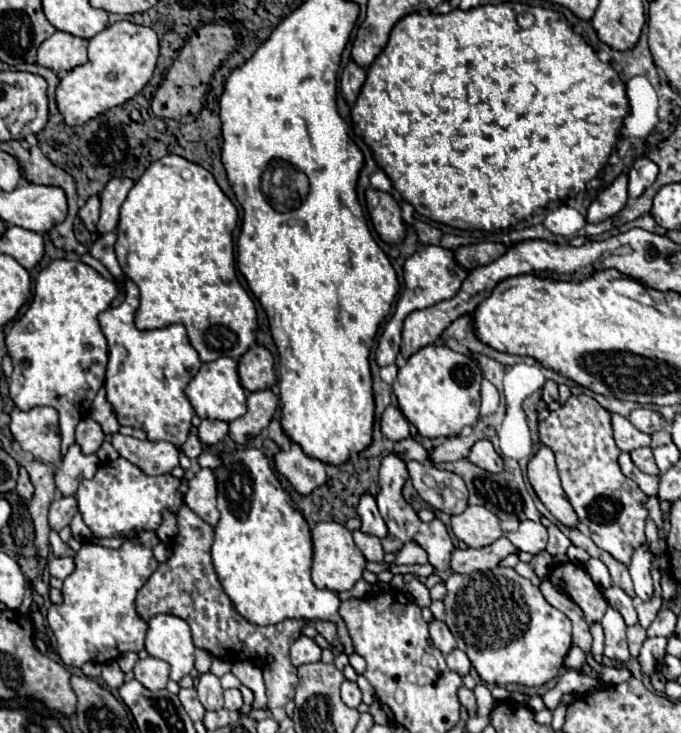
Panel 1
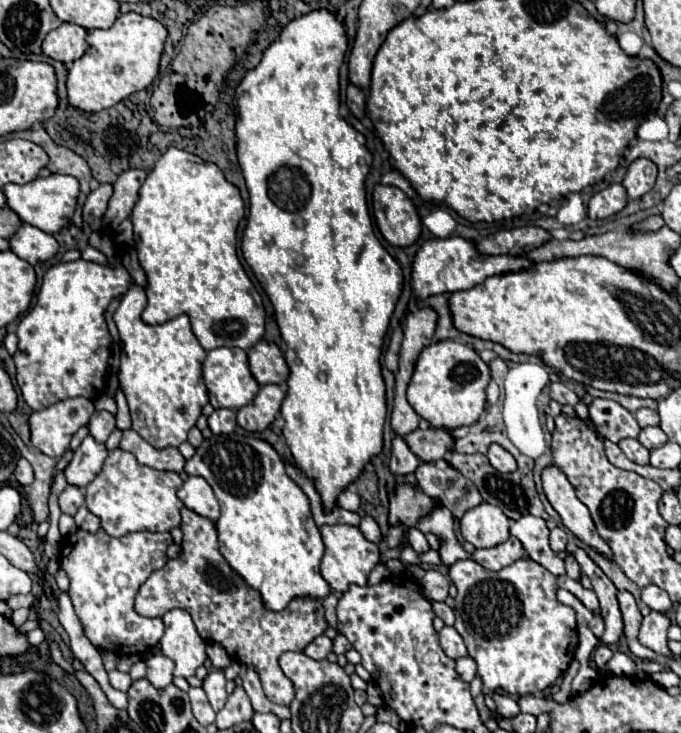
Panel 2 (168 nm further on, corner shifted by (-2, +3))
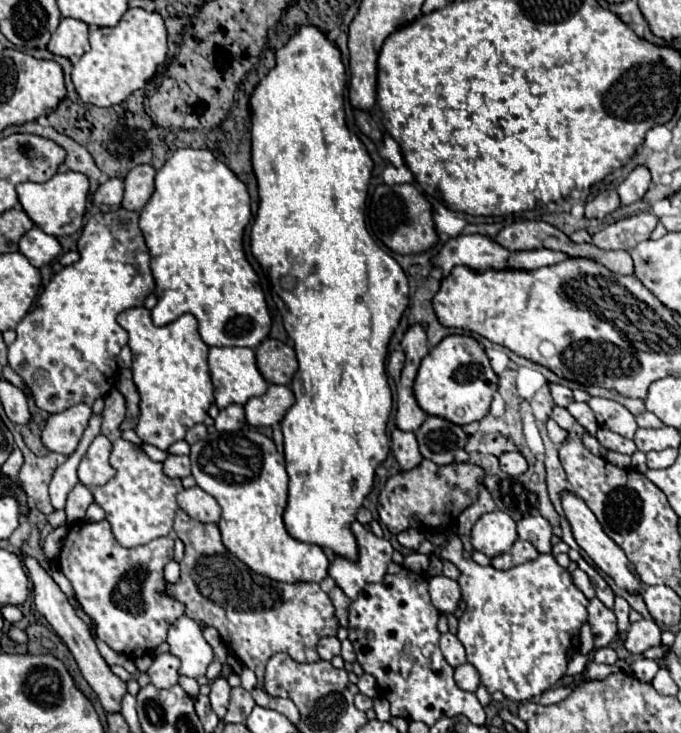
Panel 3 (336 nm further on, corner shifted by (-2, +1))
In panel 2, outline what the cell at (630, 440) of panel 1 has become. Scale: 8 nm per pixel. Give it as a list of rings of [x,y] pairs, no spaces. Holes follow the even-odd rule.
[[[593,399],[589,403],[589,417],[599,433],[613,443],[625,437],[637,437],[641,431],[635,415],[613,399]]]

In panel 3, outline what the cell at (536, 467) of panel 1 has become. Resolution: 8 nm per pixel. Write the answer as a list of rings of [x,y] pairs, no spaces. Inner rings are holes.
[[[561,491],[559,497],[561,497],[561,505],[563,505],[565,517],[567,517],[569,525],[571,525],[571,531],[573,531],[573,537],[575,537],[577,545],[579,545],[579,547],[593,559],[593,563],[595,563],[601,571],[605,571],[619,587],[627,589],[629,593],[639,593],[639,591],[641,591],[641,581],[639,581],[639,575],[635,573],[635,567],[627,561],[623,549],[619,549],[619,545],[615,545],[615,543],[603,533],[603,529],[601,529],[597,517],[595,517],[593,511],[585,505],[585,501],[583,501],[581,497],[577,497],[575,493],[571,493],[571,491]]]

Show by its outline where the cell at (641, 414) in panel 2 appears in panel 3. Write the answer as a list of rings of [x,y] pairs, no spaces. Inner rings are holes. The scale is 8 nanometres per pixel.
[[[643,411],[641,415],[637,415],[637,425],[639,427],[663,427],[659,417],[653,415],[651,411]]]

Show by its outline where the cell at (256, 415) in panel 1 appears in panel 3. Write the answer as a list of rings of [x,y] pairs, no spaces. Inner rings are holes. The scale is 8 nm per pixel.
[[[269,385],[263,397],[253,397],[247,401],[245,419],[253,427],[277,425],[293,401],[295,397],[287,385]]]

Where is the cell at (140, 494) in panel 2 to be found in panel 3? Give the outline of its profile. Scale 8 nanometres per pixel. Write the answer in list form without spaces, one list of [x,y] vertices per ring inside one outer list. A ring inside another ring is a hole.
[[[117,439],[113,443],[113,451],[111,451],[111,467],[115,469],[115,477],[109,479],[105,485],[95,487],[91,493],[95,497],[95,503],[105,511],[105,519],[111,525],[111,531],[115,535],[115,539],[123,545],[123,547],[135,547],[135,545],[143,545],[151,539],[169,535],[173,531],[173,519],[175,519],[175,511],[177,511],[177,501],[175,495],[183,489],[181,479],[171,479],[161,471],[161,463],[151,461],[143,451],[139,451],[133,443]]]

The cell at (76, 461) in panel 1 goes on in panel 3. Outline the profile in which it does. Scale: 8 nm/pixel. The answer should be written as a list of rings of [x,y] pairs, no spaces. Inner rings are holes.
[[[97,435],[77,469],[79,481],[85,487],[91,489],[97,485],[105,485],[115,475],[115,471],[109,465],[109,455],[111,455],[111,441],[103,435]]]

